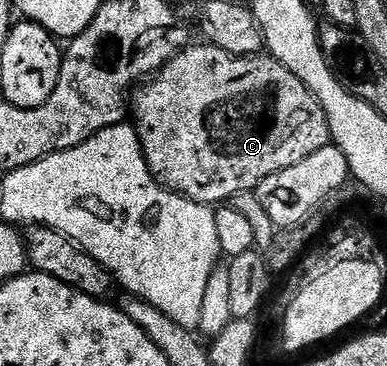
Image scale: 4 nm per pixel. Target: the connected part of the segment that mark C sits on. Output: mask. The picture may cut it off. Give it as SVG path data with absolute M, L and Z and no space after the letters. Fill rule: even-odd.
M193 43L182 49L159 70L156 76L146 80L132 94L131 121L137 130L137 138L143 147L143 155L147 159L147 167L151 171L154 181L158 181L165 189L170 189L173 193L178 193L179 196L191 199L195 203L217 207L222 203L229 203L241 192L256 190L257 185L263 183L263 179L267 179L267 175L287 171L287 167L295 167L295 163L303 163L303 159L307 159L307 155L315 155L315 151L330 144L327 115L323 111L319 99L315 99L315 95L311 95L311 91L307 91L303 79L295 79L295 75L291 75L291 71L287 71L287 67L283 67L283 63L279 63L268 55L236 57L214 45L200 44Z

